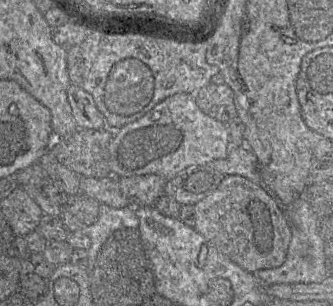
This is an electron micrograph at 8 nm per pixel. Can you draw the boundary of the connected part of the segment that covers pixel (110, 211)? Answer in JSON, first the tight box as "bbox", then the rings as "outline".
{"bbox":[82,204,139,277],"outline":[[[100,204],[98,220],[90,226],[82,227],[82,232],[91,239],[86,268],[89,277],[103,244],[113,232],[119,229],[139,229],[139,219],[135,210],[136,206],[134,205],[113,208],[106,204]]]}

